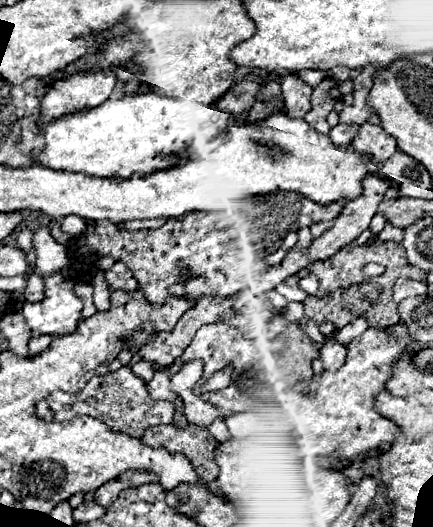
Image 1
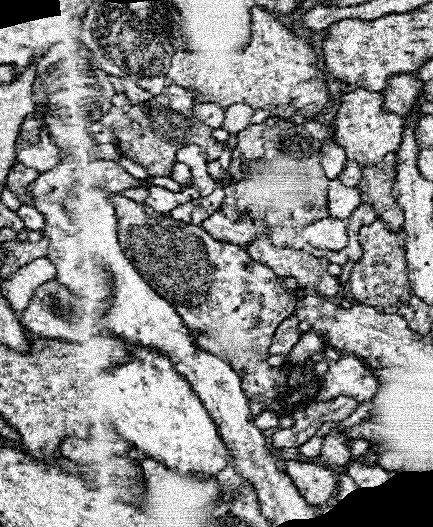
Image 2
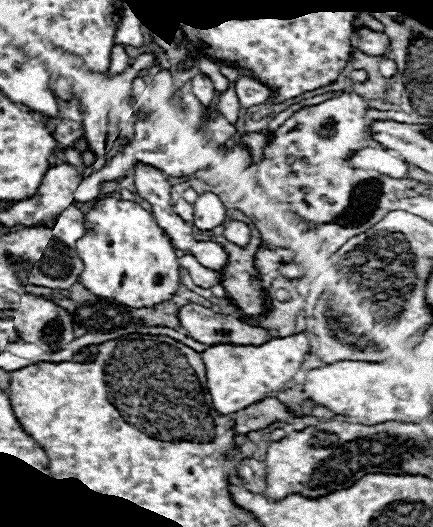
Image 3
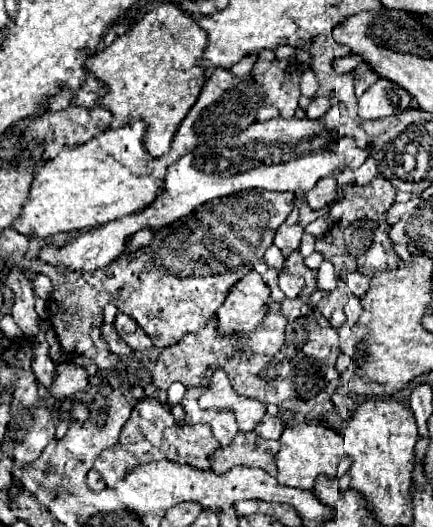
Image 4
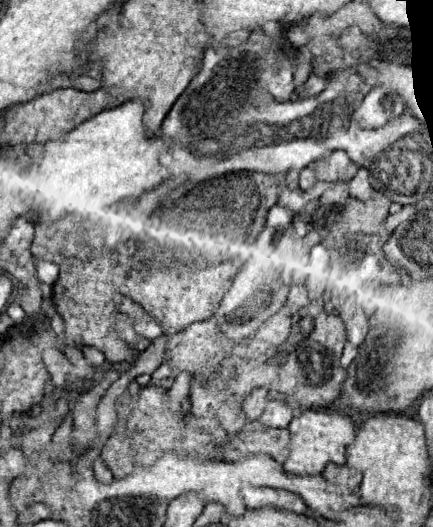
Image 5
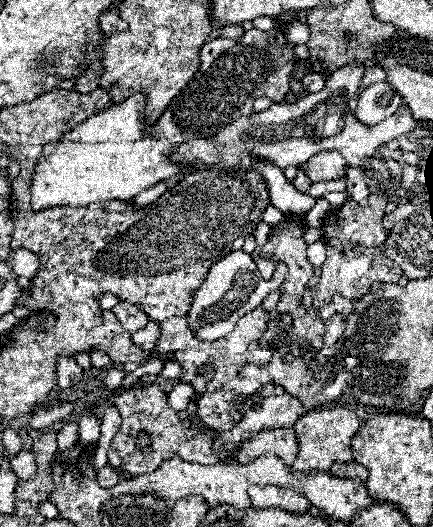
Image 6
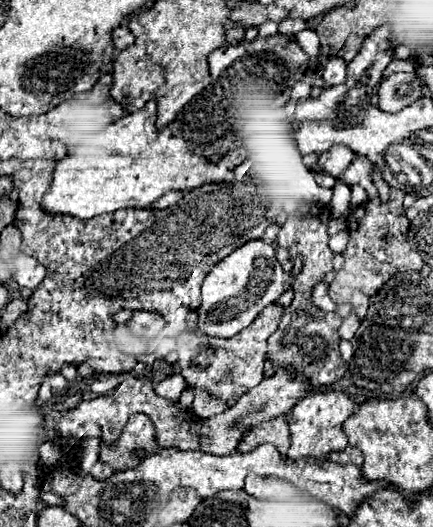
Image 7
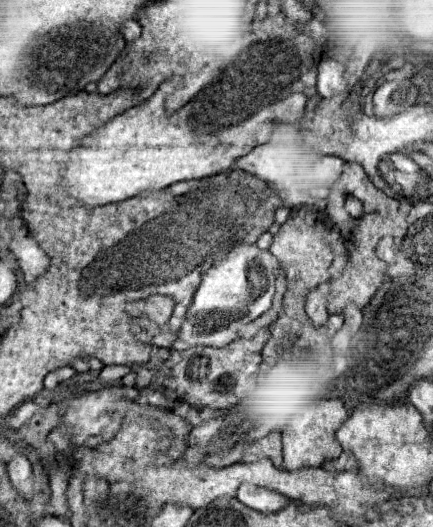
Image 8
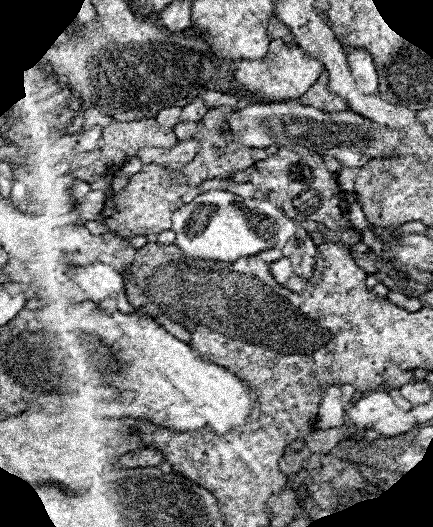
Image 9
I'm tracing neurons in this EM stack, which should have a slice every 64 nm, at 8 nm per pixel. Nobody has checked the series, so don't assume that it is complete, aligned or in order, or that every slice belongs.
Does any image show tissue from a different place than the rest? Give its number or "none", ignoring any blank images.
3

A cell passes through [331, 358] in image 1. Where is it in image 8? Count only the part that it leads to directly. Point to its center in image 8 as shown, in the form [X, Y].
[341, 340]

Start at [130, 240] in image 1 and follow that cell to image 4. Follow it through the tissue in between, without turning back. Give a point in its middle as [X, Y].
[175, 286]

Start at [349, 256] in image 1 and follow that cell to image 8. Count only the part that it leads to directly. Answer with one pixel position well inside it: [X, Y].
[365, 273]

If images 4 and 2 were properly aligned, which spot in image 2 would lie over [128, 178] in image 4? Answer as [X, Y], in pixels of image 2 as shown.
[140, 369]

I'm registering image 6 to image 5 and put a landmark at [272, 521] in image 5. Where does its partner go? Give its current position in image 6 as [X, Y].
[277, 521]

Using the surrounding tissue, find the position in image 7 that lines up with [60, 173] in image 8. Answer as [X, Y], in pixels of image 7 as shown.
[54, 183]

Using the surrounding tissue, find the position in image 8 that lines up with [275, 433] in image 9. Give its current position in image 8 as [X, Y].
[45, 192]

